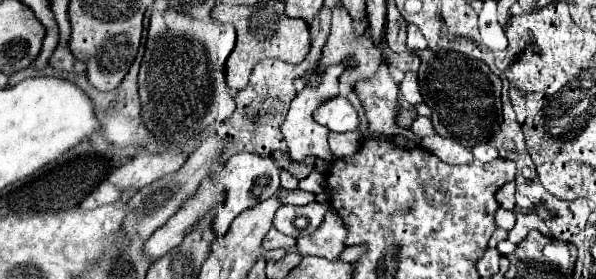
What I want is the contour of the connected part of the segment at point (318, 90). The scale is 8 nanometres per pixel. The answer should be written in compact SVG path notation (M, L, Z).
M348 62L338 64L338 66L330 66L330 68L322 74L322 84L320 84L320 86L316 86L316 88L304 86L304 88L296 94L296 98L292 100L290 112L288 112L288 116L286 116L286 120L282 122L280 128L282 128L282 136L284 136L286 144L288 144L288 154L290 154L290 158L292 158L294 162L302 162L302 160L308 158L308 156L324 158L324 160L334 160L334 156L330 154L330 148L328 148L328 134L330 134L330 130L324 128L324 126L320 126L318 122L314 122L312 112L316 110L316 106L318 106L320 102L324 102L324 100L328 100L328 98L332 98L332 96L338 96L338 76L340 76L346 68L348 68Z

